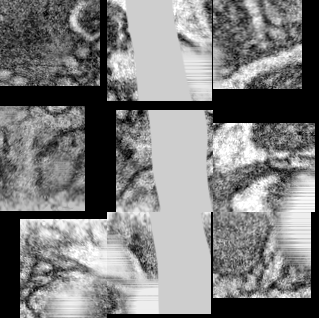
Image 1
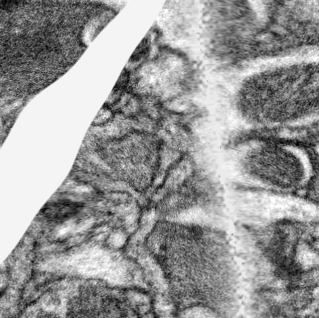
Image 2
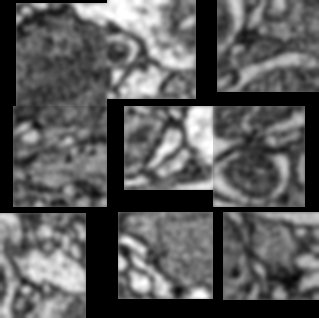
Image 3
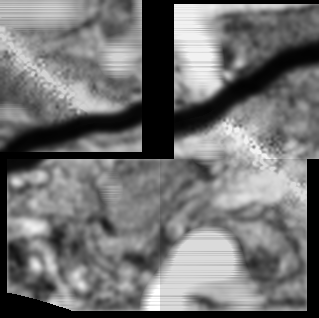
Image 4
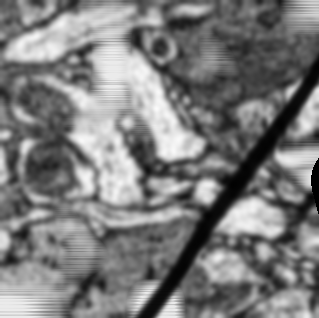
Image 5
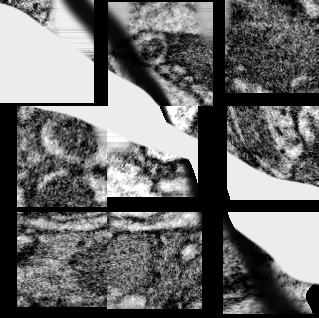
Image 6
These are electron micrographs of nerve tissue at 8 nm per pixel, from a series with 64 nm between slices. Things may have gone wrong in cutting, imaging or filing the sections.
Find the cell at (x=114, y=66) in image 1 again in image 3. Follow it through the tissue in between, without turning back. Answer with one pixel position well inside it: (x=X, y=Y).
(x=144, y=82)

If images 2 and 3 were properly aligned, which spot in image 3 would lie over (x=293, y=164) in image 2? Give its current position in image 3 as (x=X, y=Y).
(x=271, y=174)

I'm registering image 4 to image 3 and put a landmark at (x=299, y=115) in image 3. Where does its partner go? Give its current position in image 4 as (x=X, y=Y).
(x=1, y=111)

